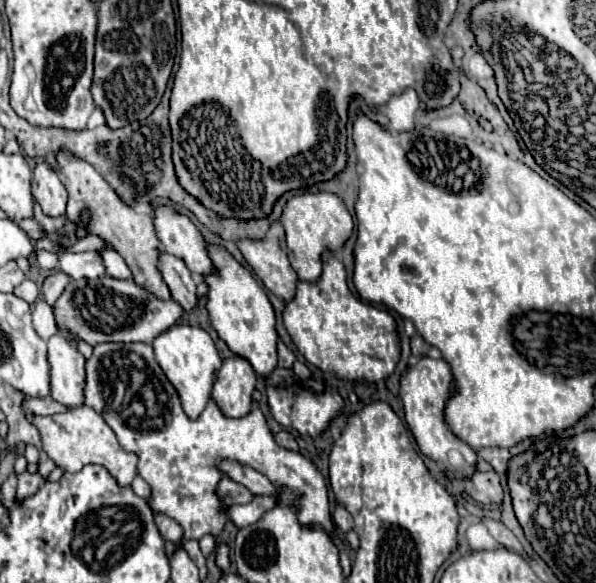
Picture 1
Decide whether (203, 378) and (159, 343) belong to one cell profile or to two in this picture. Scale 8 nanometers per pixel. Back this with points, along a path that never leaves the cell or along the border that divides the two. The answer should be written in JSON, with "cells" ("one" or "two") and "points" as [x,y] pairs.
{"cells":"one","points":[[202,382],[191,384],[181,360],[169,345]]}

